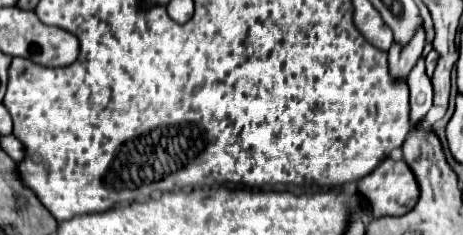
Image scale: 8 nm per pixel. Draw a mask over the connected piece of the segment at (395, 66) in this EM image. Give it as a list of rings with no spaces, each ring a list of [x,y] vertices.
[[[419,28],[419,32],[413,36],[413,40],[401,48],[399,44],[393,44],[389,50],[389,70],[391,76],[397,80],[407,82],[407,74],[411,72],[411,66],[415,66],[415,62],[419,60],[421,52],[425,48],[425,32],[423,28]]]

